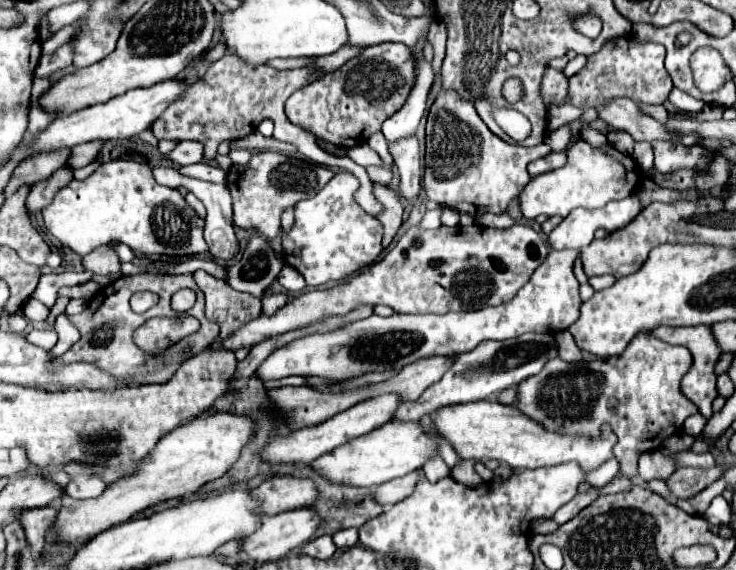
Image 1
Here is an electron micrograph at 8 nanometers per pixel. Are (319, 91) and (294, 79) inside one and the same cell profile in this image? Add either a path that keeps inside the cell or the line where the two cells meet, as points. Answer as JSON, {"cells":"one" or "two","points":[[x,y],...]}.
{"cells":"two","points":[[314,80],[313,84],[294,92],[286,100],[285,113],[292,124],[310,131],[316,139]]}

